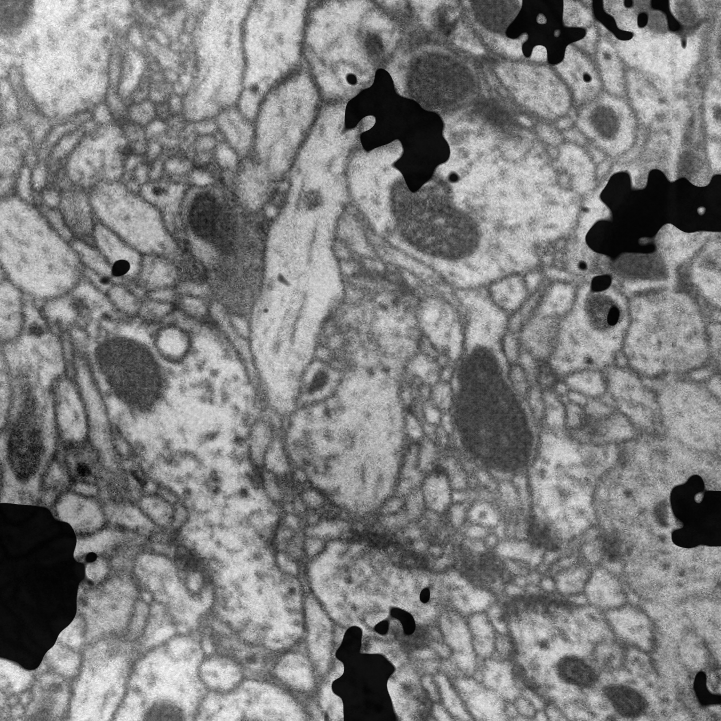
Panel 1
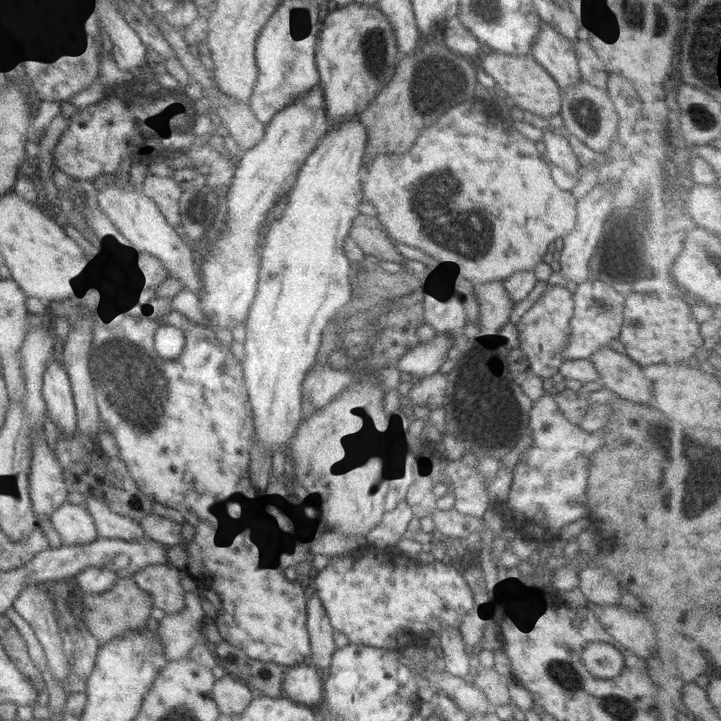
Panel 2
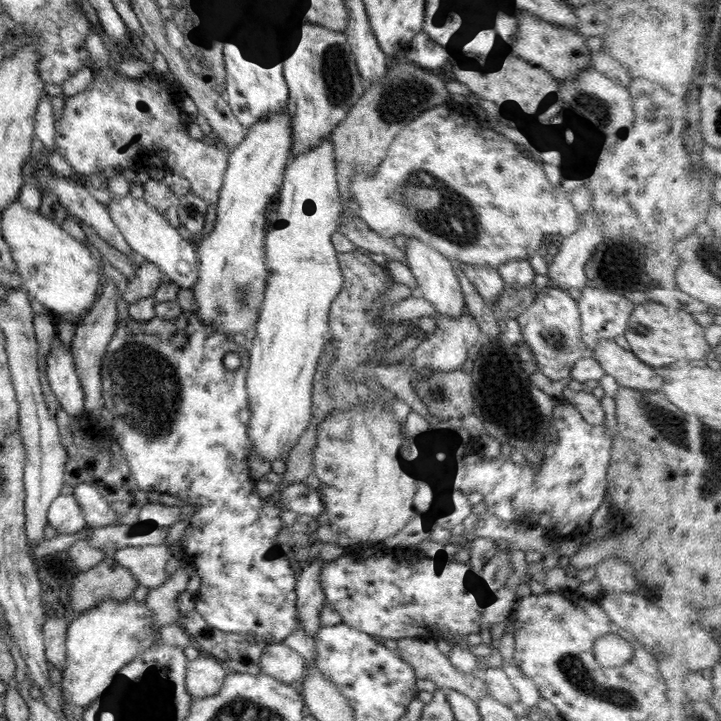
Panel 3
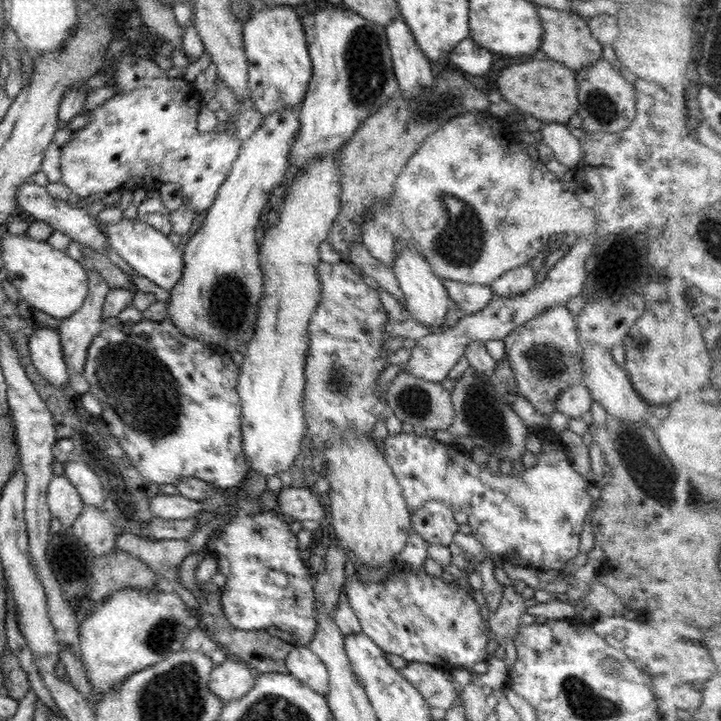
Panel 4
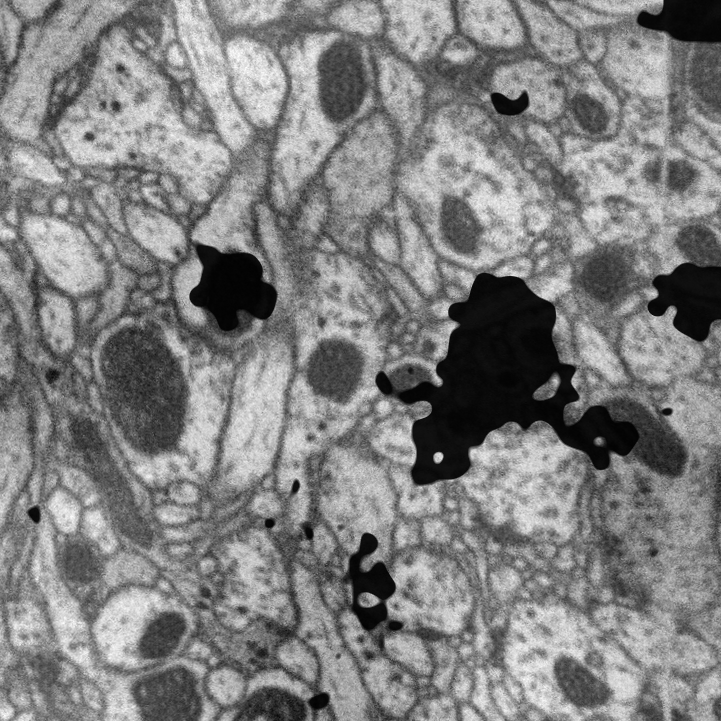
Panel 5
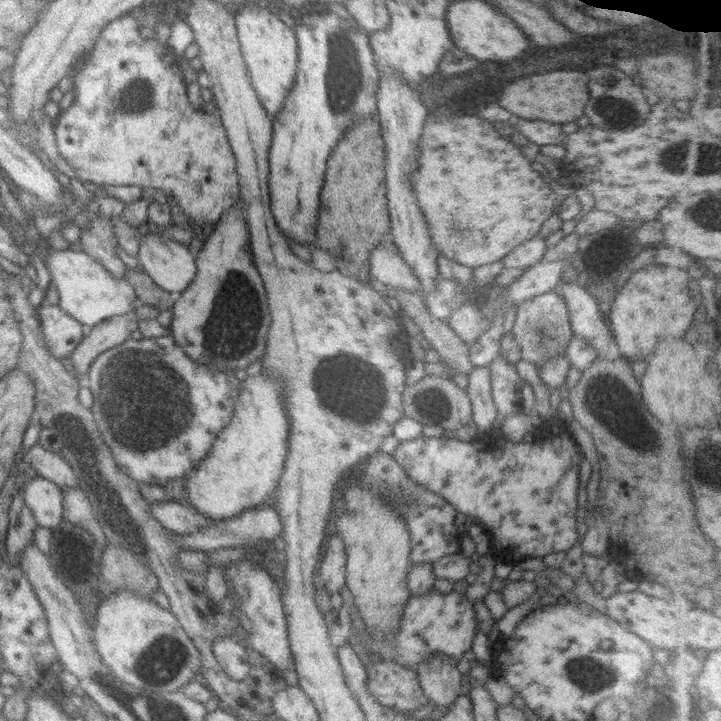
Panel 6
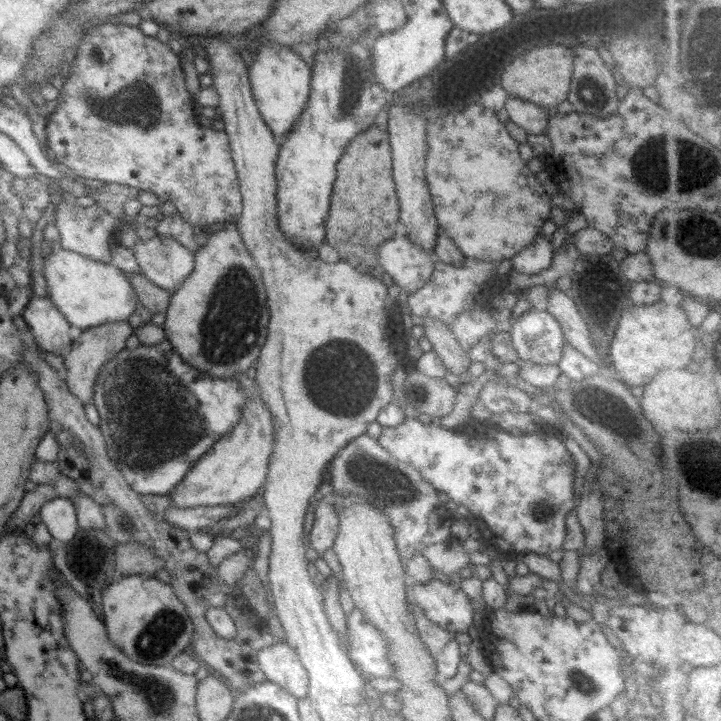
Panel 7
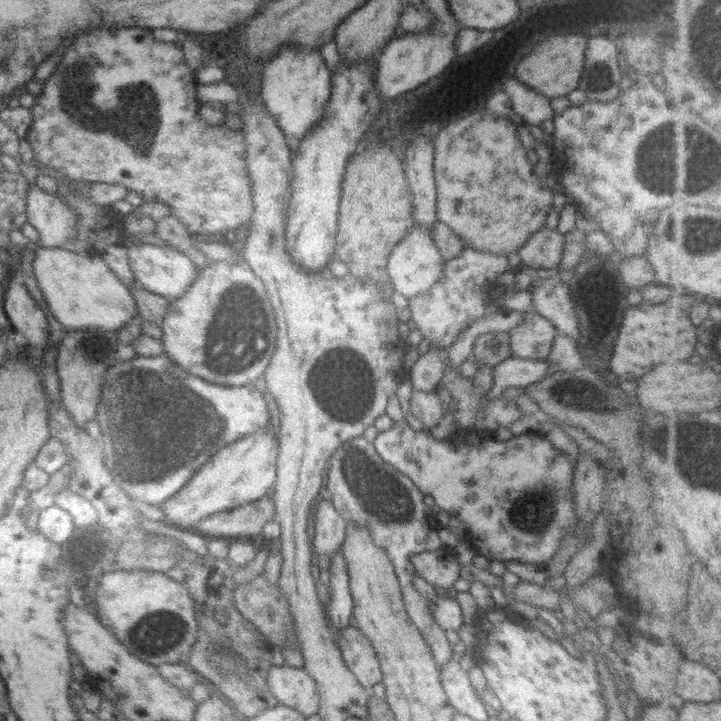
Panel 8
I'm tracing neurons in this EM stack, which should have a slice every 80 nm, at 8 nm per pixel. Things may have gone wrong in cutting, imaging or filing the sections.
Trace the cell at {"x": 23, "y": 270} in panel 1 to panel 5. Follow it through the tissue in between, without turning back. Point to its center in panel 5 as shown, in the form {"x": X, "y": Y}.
{"x": 63, "y": 251}

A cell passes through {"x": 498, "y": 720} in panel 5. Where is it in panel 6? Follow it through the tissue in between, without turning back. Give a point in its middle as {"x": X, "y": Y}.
{"x": 485, "y": 713}

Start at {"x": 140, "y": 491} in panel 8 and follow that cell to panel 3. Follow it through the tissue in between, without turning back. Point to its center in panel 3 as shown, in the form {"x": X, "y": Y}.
{"x": 183, "y": 421}

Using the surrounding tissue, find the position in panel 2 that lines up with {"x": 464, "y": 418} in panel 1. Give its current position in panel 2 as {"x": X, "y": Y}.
{"x": 455, "y": 410}

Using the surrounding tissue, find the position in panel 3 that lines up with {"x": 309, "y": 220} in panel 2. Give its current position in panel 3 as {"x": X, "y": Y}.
{"x": 298, "y": 218}

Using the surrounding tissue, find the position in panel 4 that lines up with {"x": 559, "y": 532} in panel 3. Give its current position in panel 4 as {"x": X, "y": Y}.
{"x": 547, "y": 565}

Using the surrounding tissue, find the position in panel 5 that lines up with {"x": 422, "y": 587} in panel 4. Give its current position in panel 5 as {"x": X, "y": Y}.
{"x": 412, "y": 558}

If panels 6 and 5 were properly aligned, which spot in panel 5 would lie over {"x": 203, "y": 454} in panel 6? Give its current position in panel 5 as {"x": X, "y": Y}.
{"x": 204, "y": 460}

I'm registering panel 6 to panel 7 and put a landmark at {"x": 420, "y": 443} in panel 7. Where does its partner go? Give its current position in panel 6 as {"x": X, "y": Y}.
{"x": 439, "y": 456}

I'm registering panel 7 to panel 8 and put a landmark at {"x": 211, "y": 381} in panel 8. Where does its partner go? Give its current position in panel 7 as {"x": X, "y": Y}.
{"x": 203, "y": 376}

